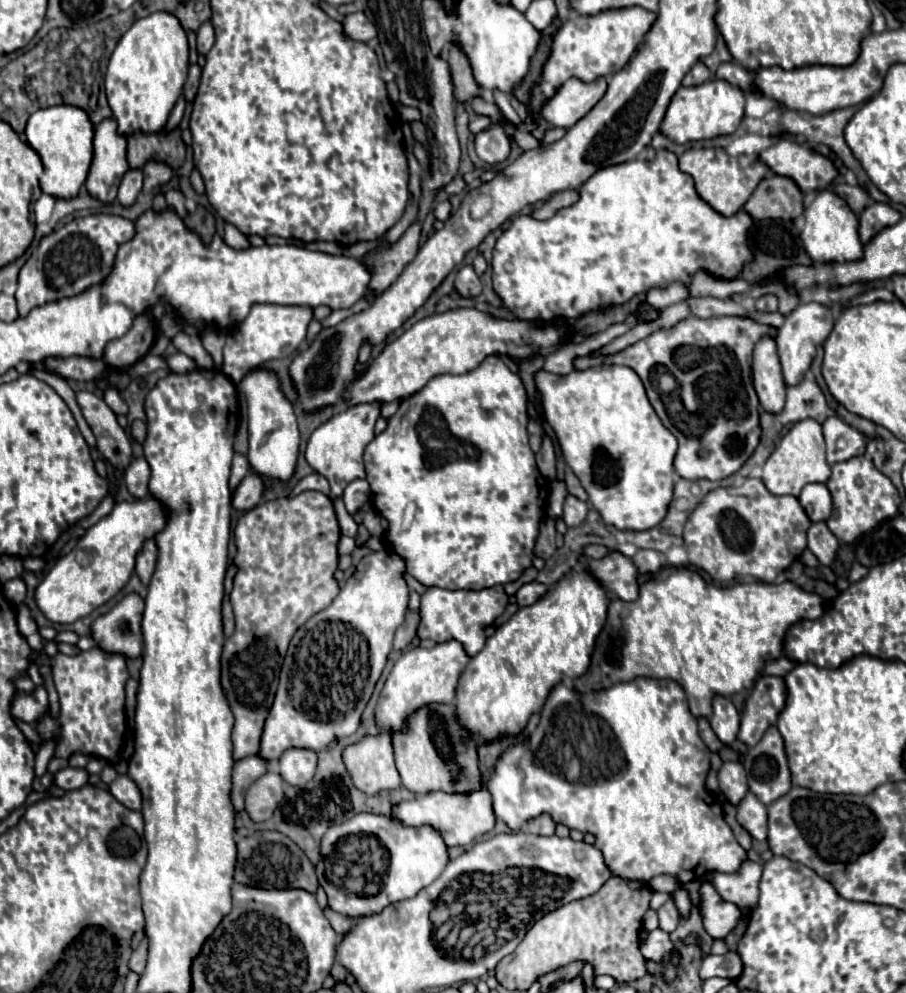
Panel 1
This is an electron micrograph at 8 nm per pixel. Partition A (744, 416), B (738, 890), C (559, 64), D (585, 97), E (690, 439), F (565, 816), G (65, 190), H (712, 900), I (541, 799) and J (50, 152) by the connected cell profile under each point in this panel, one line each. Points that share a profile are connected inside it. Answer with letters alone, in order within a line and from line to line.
A E
B
C
D
F I
G J
H

